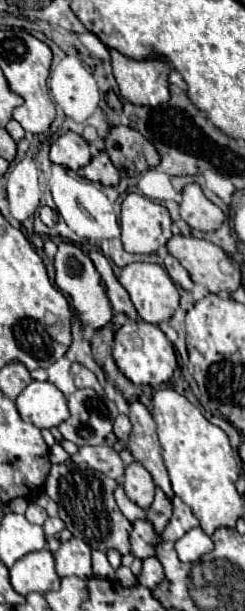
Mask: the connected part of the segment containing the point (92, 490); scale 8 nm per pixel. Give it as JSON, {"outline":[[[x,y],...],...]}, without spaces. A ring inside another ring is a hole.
{"outline":[[[53,464],[43,492],[49,494],[59,504],[59,518],[65,522],[65,528],[75,538],[87,542],[95,550],[105,552],[109,548],[115,548],[125,556],[131,552],[129,534],[133,526],[123,516],[113,498],[115,488],[117,482],[113,478],[93,468],[79,468],[75,464]]]}

